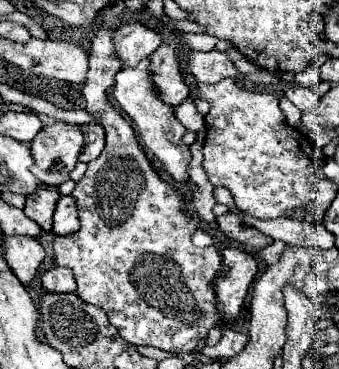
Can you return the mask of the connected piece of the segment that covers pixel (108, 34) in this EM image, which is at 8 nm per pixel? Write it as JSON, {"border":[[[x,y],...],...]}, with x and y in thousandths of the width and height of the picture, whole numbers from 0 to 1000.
{"border":[[[336,73],[295,79],[271,100],[260,214],[242,236],[254,263],[254,301],[313,355],[313,398],[289,431],[260,442],[248,480],[224,496],[212,534],[230,556],[236,626],[201,642],[159,648],[165,718],[201,724],[224,756],[224,799],[254,821],[271,821],[313,843],[324,875],[348,892],[354,913],[389,935],[437,935],[501,957],[566,957],[584,924],[602,919],[643,875],[631,832],[631,751],[649,734],[649,691],[631,669],[572,669],[560,642],[584,615],[584,588],[560,588],[543,566],[549,534],[484,491],[448,453],[442,431],[407,393],[389,339],[354,312],[313,257],[313,241],[336,230],[336,203],[354,192],[354,165],[336,144]]]}

